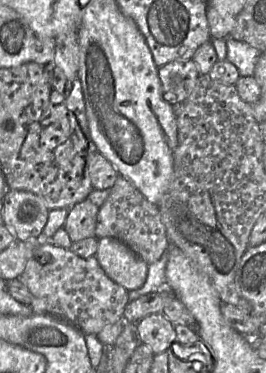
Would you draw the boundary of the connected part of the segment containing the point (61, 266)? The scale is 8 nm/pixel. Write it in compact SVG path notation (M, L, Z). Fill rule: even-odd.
M50 241L39 244L18 279L32 294L30 307L33 313L55 316L74 325L84 334L97 335L104 327L122 321L125 306L129 302L129 291L104 272L96 256L82 258L70 248L54 245Z

